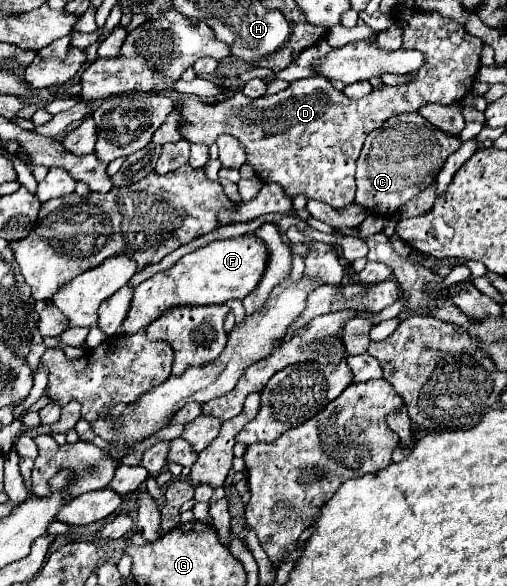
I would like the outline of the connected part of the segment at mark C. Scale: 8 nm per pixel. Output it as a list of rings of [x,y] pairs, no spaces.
[[[404,112],[402,116],[392,116],[380,128],[376,128],[364,142],[358,168],[356,168],[356,198],[354,202],[364,206],[374,216],[390,216],[400,210],[408,200],[426,190],[446,158],[460,148],[458,136],[448,136],[432,128],[418,112]]]

